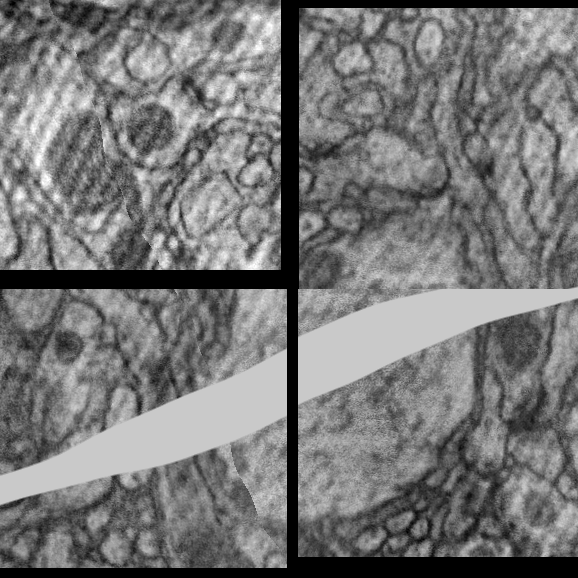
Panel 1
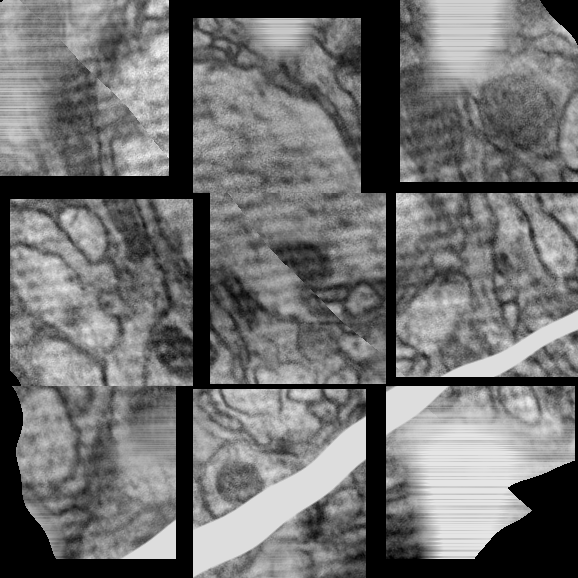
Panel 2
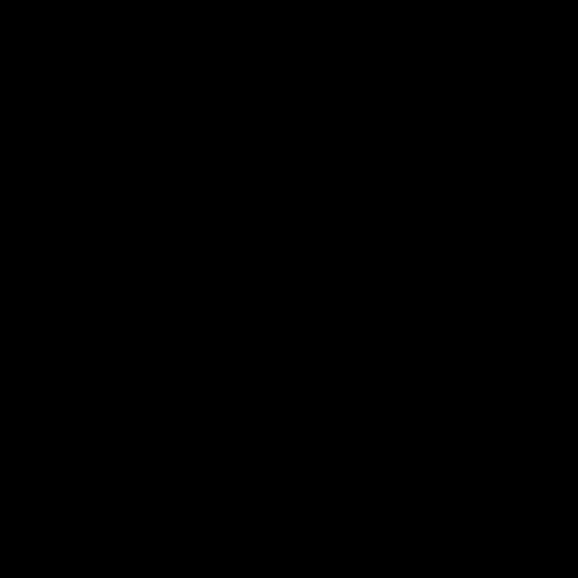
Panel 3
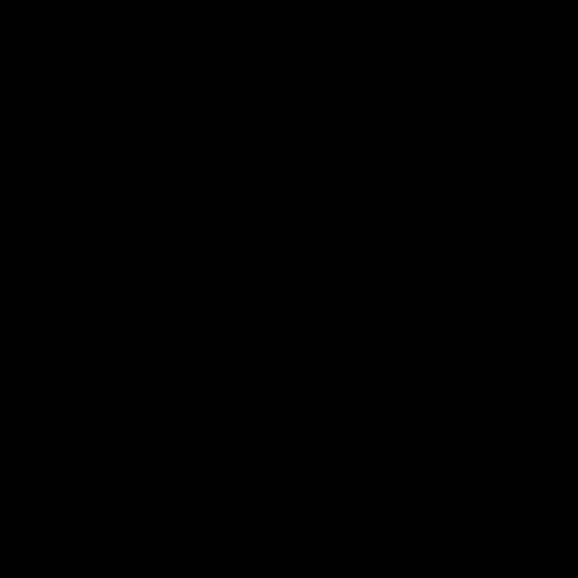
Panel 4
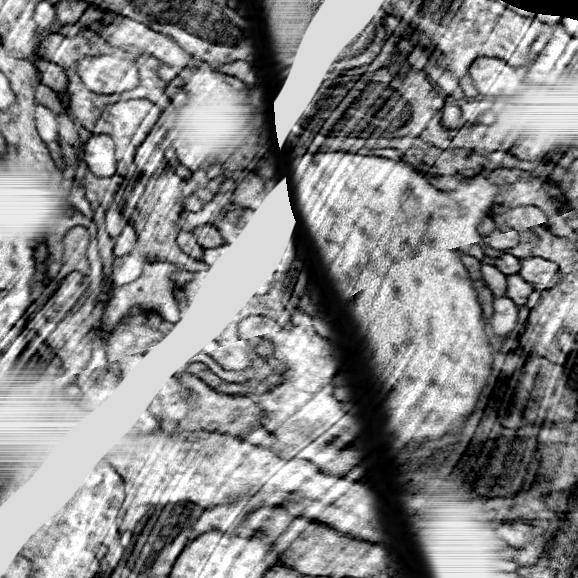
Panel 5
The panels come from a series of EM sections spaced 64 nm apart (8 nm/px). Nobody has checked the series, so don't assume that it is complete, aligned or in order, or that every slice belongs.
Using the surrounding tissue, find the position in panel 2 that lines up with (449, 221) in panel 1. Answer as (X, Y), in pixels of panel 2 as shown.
(443, 238)

